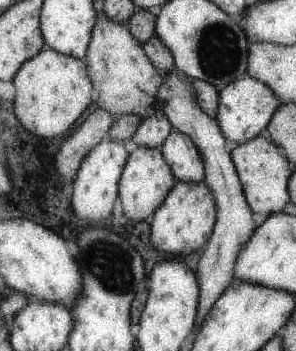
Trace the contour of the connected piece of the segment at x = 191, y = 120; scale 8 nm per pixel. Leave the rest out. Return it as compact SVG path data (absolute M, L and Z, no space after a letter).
M172 70L167 75L165 82L167 88L164 89L165 97L161 114L170 120L174 130L189 136L197 145L198 152L201 153L205 163L203 182L209 187L217 203L216 226L213 228L213 234L206 250L202 252L198 264L196 264L196 272L201 285L201 302L197 316L197 328L199 329L217 300L235 281L235 265L239 253L258 227L256 222L251 219L253 209L245 196L244 186L241 184L240 176L238 176L232 154L228 153L224 147L226 144L225 135L217 120L207 114L197 103L195 90L191 87L192 84L189 80L190 78L178 74L176 70Z

